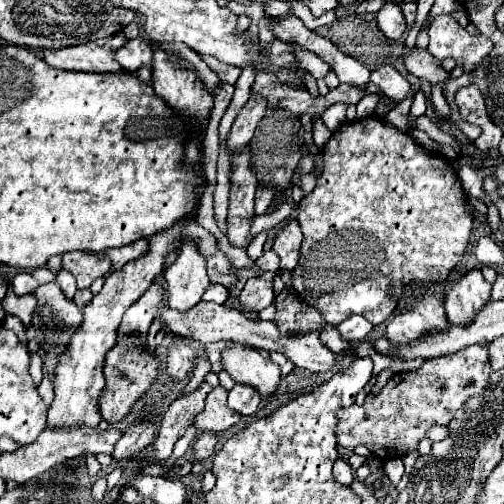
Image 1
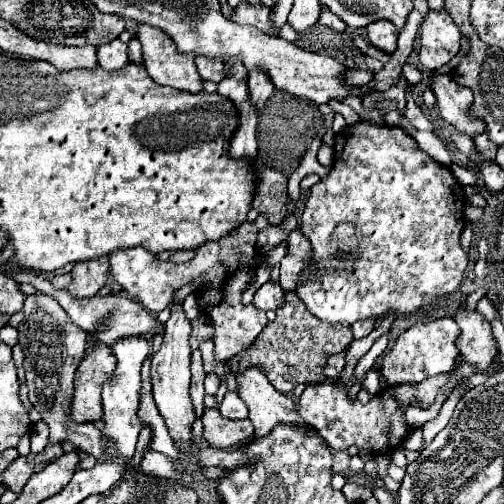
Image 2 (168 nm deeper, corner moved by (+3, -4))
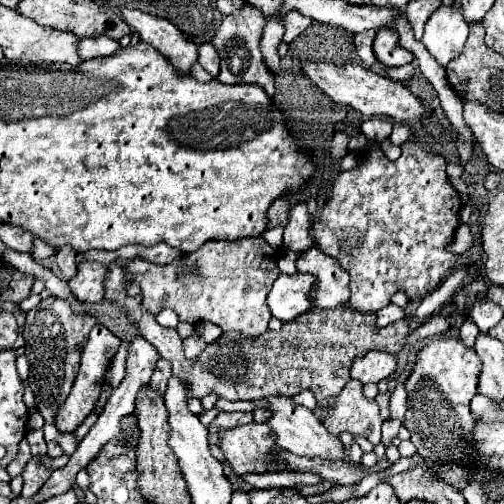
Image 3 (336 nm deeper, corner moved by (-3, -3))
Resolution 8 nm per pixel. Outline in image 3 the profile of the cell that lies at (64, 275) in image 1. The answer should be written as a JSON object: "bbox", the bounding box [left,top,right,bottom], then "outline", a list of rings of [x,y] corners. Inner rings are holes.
{"bbox":[56,250,76,280],"outline":[[[60,250],[60,252],[56,254],[56,260],[58,260],[58,266],[60,266],[62,274],[64,274],[68,280],[70,280],[70,278],[74,278],[74,274],[76,274],[74,252],[70,252],[70,250]]]}

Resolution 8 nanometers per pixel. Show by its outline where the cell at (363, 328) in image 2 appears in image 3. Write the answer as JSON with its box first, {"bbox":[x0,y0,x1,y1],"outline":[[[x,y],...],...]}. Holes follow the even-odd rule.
{"bbox":[376,304,404,326],"outline":[[[390,304],[390,306],[382,308],[382,310],[376,314],[376,326],[386,326],[386,324],[396,322],[396,320],[400,320],[400,318],[404,318],[404,310],[402,310],[400,306],[396,306],[396,304]]]}

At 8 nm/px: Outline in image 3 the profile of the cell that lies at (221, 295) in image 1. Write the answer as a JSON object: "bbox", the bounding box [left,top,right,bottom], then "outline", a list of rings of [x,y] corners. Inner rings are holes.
{"bbox":[156,308,180,328],"outline":[[[166,308],[166,310],[162,310],[162,312],[156,316],[156,320],[158,320],[158,324],[168,326],[168,328],[170,328],[170,326],[174,326],[174,324],[178,326],[178,322],[180,322],[180,320],[178,320],[178,314],[176,314],[174,310],[168,310],[168,308]]]}

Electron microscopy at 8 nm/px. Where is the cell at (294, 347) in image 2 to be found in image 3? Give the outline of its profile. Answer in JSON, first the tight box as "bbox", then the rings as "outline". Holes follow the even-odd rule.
{"bbox":[106,262,410,406],"outline":[[[112,262],[108,266],[106,276],[106,300],[114,302],[128,314],[128,320],[134,322],[134,328],[152,342],[158,354],[172,364],[172,372],[184,378],[190,384],[192,398],[204,398],[214,392],[226,400],[262,400],[274,394],[294,396],[302,390],[312,390],[316,394],[318,406],[326,406],[338,390],[350,380],[350,362],[354,356],[362,354],[362,350],[382,350],[396,354],[404,346],[404,336],[410,332],[408,318],[392,322],[384,328],[376,328],[376,314],[358,314],[348,306],[336,308],[310,308],[308,312],[296,316],[286,322],[280,332],[268,330],[258,336],[252,344],[252,338],[240,338],[238,334],[222,334],[214,344],[202,352],[196,362],[190,362],[182,354],[182,342],[178,342],[178,332],[174,328],[164,328],[156,322],[156,318],[142,310],[140,296],[126,294],[126,276],[124,264]]]}

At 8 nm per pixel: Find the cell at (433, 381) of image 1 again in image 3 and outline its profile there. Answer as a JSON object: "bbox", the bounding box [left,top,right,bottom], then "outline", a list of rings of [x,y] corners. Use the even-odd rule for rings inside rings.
{"bbox":[322,380,384,446],"outline":[[[350,380],[340,394],[334,396],[334,404],[322,408],[322,416],[322,424],[334,436],[350,432],[368,438],[374,446],[380,444],[380,428],[384,420],[378,414],[378,404],[364,398],[362,382],[358,380]]]}

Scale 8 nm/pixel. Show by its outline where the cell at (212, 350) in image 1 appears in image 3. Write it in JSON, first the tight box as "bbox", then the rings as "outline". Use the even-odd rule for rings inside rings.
{"bbox":[126,238,280,336],"outline":[[[238,238],[238,240],[208,240],[192,254],[172,264],[158,266],[144,258],[126,260],[128,278],[142,290],[142,306],[158,314],[170,308],[182,322],[214,322],[222,332],[240,332],[244,336],[260,336],[268,330],[270,310],[266,294],[280,276],[276,266],[278,252],[264,238]]]}

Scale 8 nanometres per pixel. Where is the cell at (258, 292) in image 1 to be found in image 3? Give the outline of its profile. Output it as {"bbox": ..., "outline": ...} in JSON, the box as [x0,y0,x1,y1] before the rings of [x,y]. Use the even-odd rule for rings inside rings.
{"bbox":[266,274,314,322],"outline":[[[280,274],[266,298],[272,316],[282,322],[290,322],[298,314],[310,310],[310,302],[306,298],[306,290],[314,284],[310,274]]]}

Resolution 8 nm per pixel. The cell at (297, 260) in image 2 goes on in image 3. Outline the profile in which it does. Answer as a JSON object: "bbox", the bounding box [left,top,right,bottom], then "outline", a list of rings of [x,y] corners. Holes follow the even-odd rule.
{"bbox":[296,246,350,308],"outline":[[[312,246],[300,252],[296,260],[298,272],[308,272],[316,278],[316,284],[310,290],[310,302],[318,308],[342,306],[350,298],[348,274],[340,268],[340,264],[324,254],[320,248]]]}

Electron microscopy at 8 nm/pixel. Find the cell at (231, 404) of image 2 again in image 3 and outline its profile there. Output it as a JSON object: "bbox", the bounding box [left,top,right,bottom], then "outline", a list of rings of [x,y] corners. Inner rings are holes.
{"bbox":[208,412,252,444],"outline":[[[220,412],[216,420],[208,426],[210,444],[218,444],[218,428],[234,428],[248,422],[252,422],[252,412]]]}

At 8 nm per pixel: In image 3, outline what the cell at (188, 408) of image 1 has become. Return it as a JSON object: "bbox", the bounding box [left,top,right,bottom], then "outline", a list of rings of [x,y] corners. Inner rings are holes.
{"bbox":[184,332,206,360],"outline":[[[196,332],[192,334],[192,338],[186,338],[184,340],[184,352],[186,352],[186,358],[188,360],[196,360],[198,354],[204,352],[204,348],[206,348],[206,342]]]}

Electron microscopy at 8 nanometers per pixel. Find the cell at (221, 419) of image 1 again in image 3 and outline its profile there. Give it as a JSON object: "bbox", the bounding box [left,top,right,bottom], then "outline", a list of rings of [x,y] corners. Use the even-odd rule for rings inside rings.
{"bbox":[220,422,284,476],"outline":[[[250,422],[244,426],[236,426],[230,430],[220,428],[220,450],[230,462],[232,470],[240,476],[246,472],[278,472],[284,470],[284,464],[276,464],[270,460],[270,450],[276,444],[274,432],[270,426]]]}

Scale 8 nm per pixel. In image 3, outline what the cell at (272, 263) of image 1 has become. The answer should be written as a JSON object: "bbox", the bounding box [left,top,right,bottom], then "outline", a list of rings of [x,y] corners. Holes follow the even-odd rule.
{"bbox":[284,200,314,252],"outline":[[[304,200],[296,202],[292,212],[290,212],[290,220],[288,226],[284,228],[284,248],[302,252],[306,246],[312,246],[314,240],[310,236],[310,214],[308,214],[308,206]]]}

